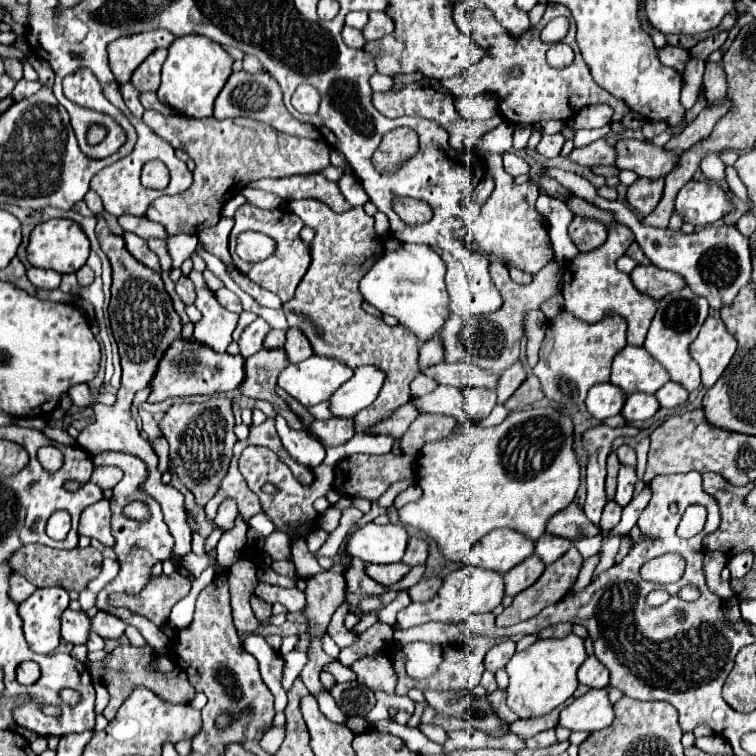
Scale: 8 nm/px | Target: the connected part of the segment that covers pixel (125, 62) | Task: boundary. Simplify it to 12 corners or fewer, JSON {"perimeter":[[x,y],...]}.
{"perimeter":[[167,29],[121,37],[107,45],[119,85],[175,35]]}

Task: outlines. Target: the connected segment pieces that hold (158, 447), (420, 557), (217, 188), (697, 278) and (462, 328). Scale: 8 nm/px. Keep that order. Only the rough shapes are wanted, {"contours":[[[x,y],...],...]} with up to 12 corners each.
{"contours":[[[163,435],[151,439],[159,455],[159,469],[165,473],[169,463],[169,443]],[[412,537],[403,563],[415,567],[428,557],[425,540]],[[145,111],[195,161],[193,185],[145,217],[213,227],[249,181],[329,167],[325,143],[249,117]],[[543,167],[571,193],[615,213],[659,267],[719,311],[751,281],[737,225],[691,235],[645,227],[581,175]],[[557,261],[529,285],[489,263],[503,297],[489,315],[449,315],[447,357],[499,375],[519,357],[523,315],[563,287]]]}

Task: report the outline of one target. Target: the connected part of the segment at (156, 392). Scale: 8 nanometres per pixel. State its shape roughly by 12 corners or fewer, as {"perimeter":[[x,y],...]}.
{"perimeter":[[177,337],[149,401],[237,389],[243,357]]}

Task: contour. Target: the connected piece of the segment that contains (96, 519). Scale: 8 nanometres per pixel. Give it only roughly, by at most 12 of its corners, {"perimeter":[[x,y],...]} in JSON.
{"perimeter":[[109,499],[89,505],[79,535],[113,547]]}

